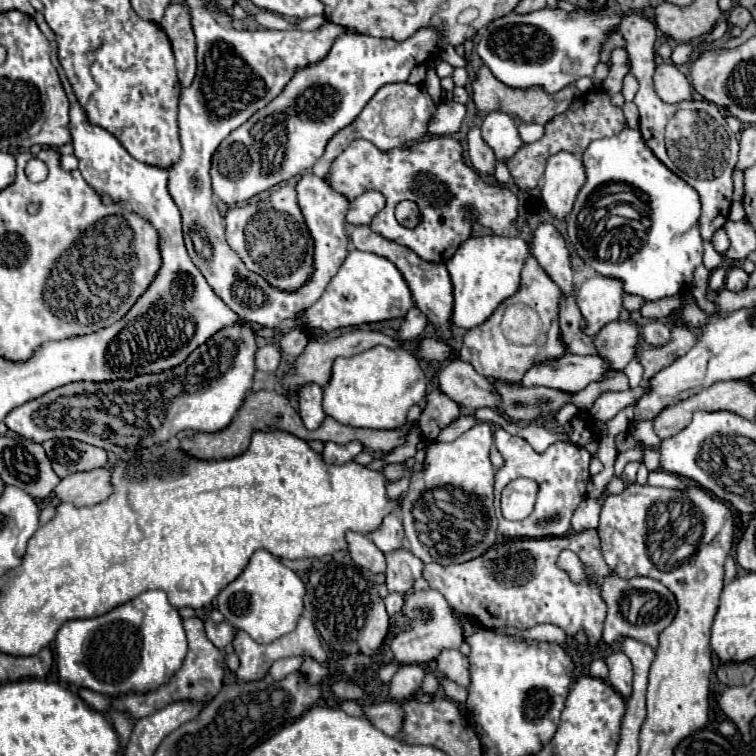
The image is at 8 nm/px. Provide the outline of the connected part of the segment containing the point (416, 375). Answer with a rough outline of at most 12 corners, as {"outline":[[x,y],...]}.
{"outline":[[372,347],[338,357],[324,411],[396,429],[426,395],[420,361]]}

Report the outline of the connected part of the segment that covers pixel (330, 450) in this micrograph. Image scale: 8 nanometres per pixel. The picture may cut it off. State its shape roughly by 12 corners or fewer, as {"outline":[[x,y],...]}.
{"outline":[[324,443],[322,459],[326,463],[348,463],[360,451],[362,443],[344,445]]}

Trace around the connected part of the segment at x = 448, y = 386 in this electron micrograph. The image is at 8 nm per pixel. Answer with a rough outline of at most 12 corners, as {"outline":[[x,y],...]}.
{"outline":[[468,361],[440,369],[440,391],[472,411],[498,407],[492,383]]}

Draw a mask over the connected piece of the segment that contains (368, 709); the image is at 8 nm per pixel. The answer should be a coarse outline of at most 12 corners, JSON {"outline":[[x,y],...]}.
{"outline":[[396,701],[364,707],[366,719],[384,735],[396,737],[402,709]]}

